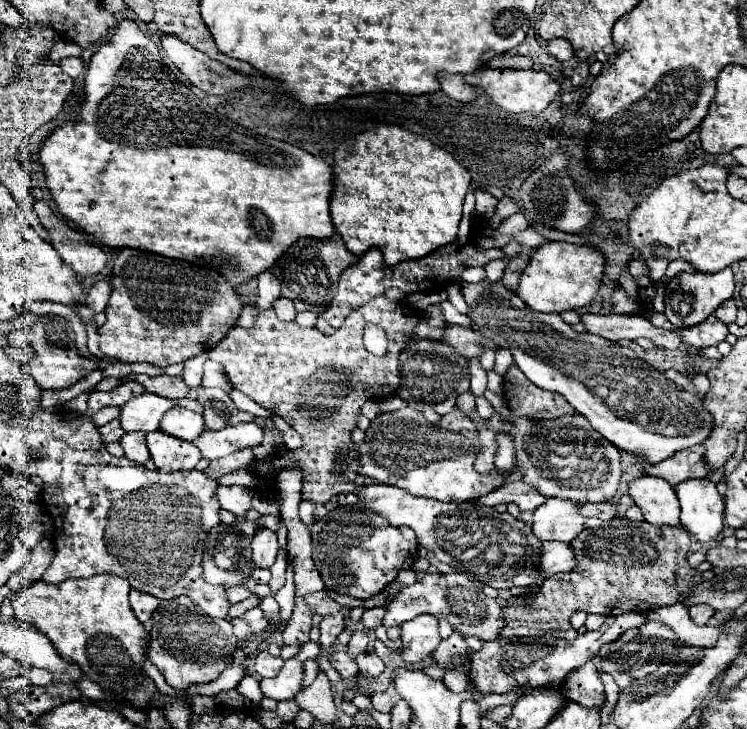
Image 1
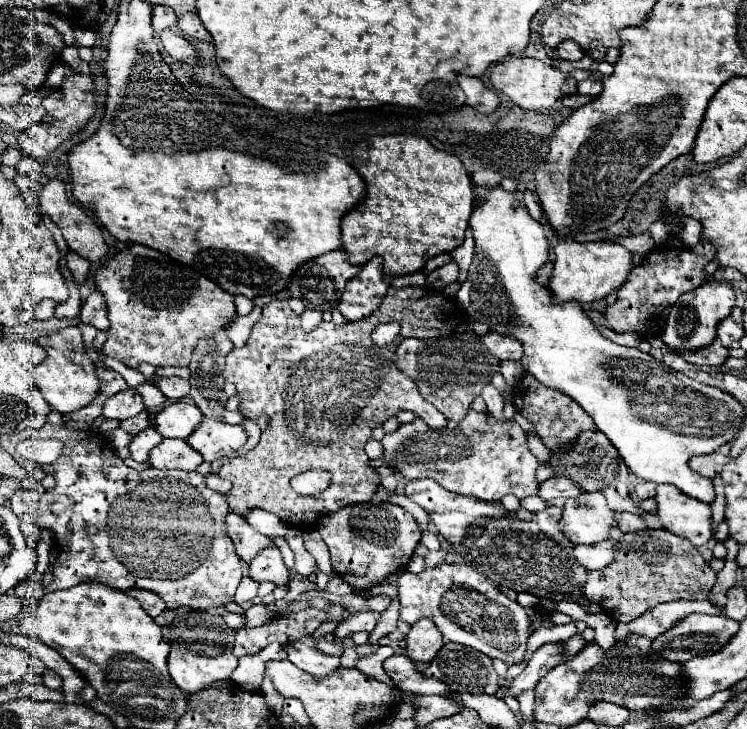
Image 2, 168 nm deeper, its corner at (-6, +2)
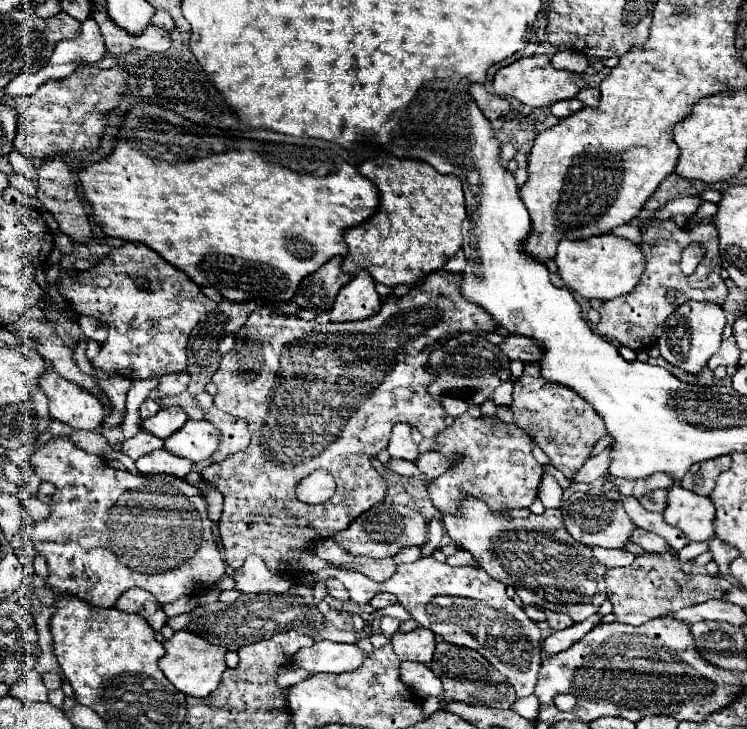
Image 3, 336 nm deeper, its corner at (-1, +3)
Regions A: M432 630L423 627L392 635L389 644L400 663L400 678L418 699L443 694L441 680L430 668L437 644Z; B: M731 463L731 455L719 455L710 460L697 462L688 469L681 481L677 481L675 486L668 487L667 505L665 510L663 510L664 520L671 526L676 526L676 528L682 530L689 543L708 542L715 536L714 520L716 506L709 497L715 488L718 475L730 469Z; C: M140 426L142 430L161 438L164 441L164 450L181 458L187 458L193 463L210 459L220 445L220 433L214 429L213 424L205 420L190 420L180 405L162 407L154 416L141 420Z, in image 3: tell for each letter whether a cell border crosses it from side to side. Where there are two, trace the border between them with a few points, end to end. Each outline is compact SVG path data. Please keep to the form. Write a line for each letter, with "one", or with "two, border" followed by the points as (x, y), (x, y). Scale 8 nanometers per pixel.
A: two, border (401, 662), (411, 660), (429, 665)
B: two, border (677, 483), (686, 489), (708, 497)
C: two, border (189, 419), (176, 429), (163, 440)

